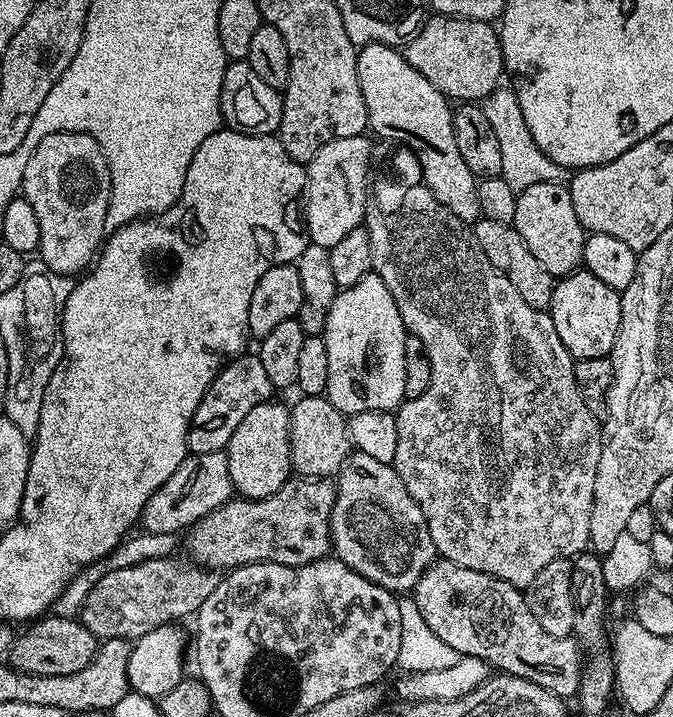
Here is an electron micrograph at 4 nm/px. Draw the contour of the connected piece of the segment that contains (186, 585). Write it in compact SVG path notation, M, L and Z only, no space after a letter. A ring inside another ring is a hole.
M165 558L138 562L138 566L128 566L125 569L108 572L86 592L84 605L80 608L78 619L101 641L126 640L135 642L140 639L142 634L146 634L158 626L180 622L183 616L189 615L188 617L191 617L200 611L202 602L206 602L206 598L210 598L210 594L214 594L218 583L215 571L199 566L191 567L183 568L176 558Z

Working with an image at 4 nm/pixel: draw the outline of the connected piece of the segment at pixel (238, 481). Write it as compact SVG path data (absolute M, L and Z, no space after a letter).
M265 402L259 404L238 422L238 430L230 438L226 449L230 466L230 482L233 489L245 500L261 500L270 498L293 475L290 458L290 434L288 433L287 407Z

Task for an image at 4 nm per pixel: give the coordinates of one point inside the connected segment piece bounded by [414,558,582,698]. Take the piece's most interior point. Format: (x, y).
(478, 615)

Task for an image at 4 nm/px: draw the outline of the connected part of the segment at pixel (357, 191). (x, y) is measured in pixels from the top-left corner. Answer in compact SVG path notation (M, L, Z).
M367 135L354 138L334 138L334 142L326 142L314 158L307 161L304 174L304 191L302 193L302 224L311 243L329 250L339 249L343 240L349 239L352 232L364 223L364 211L368 205L370 191L370 175L368 167L372 164L372 144Z

